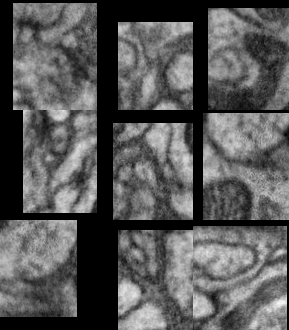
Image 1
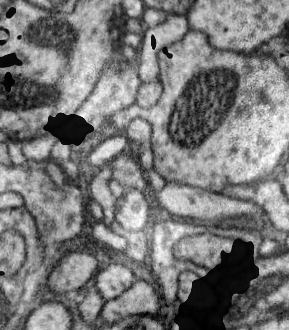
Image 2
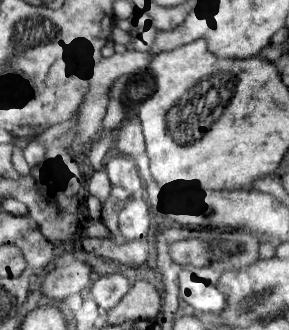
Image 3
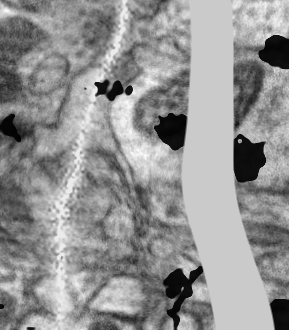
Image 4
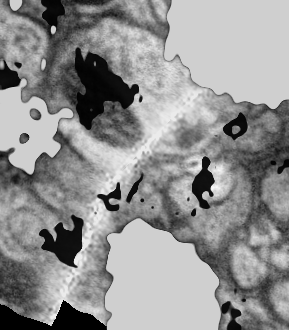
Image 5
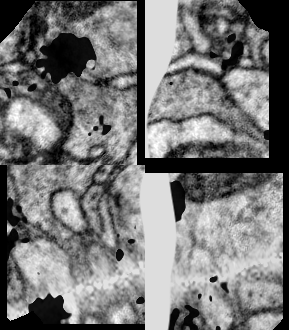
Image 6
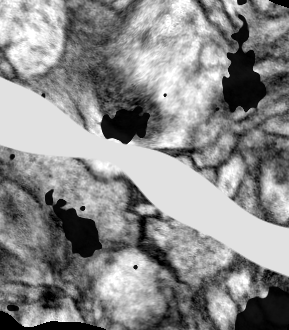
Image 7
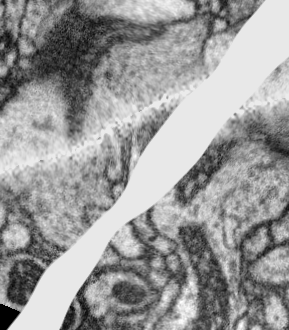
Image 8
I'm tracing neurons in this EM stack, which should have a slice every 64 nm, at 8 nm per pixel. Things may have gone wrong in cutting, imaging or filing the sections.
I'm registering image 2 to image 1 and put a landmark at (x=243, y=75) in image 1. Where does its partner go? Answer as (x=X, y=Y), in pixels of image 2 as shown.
(x=37, y=68)

